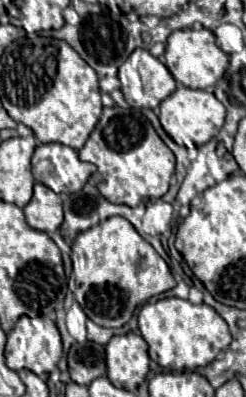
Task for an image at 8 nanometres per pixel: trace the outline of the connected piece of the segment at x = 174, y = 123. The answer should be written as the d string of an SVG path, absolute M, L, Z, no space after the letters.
M179 85L177 91L161 103L161 107L159 107L159 121L161 121L163 129L165 129L165 133L177 145L181 145L183 138L184 140L186 138L199 147L199 145L205 145L209 139L213 139L219 133L219 129L223 127L225 107L217 101L217 97L211 91L189 89L189 87Z

